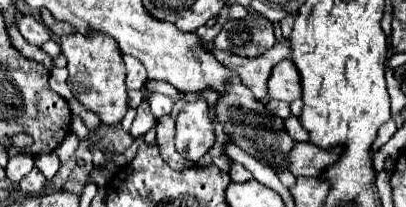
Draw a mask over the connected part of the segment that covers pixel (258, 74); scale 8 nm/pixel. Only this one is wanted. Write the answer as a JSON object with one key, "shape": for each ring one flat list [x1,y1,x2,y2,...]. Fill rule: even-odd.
{"shape":[[283,38,279,44,275,44,273,48,269,48,265,54,261,54,257,58,243,58,243,56,231,54,227,50,217,50,213,44,205,44,205,48,213,50,217,60,223,62,227,68,233,68,235,72,239,72,243,84,249,86,251,92,255,94,255,98,261,102,267,100,267,80,271,76,273,66,279,64,281,60,291,58,289,38]]}

